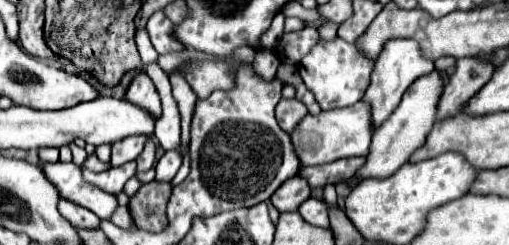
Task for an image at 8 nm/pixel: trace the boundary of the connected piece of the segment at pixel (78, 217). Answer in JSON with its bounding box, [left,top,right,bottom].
[58,197,100,229]

